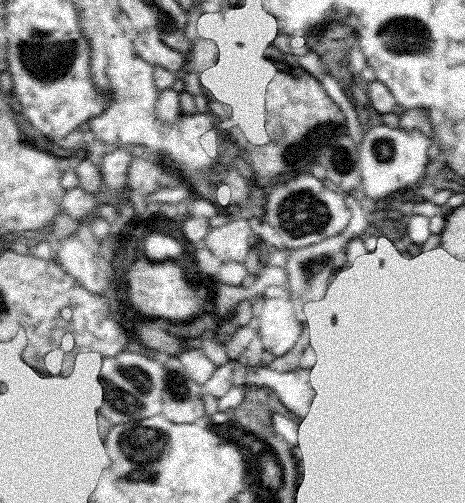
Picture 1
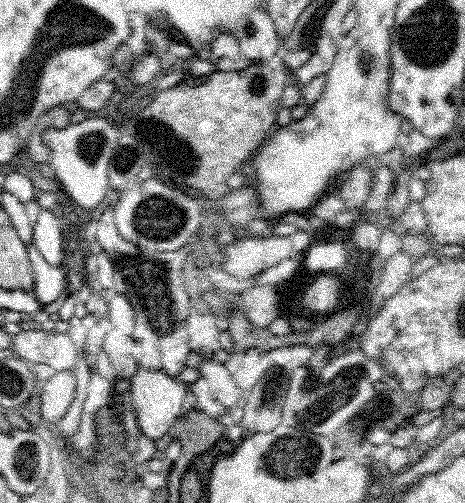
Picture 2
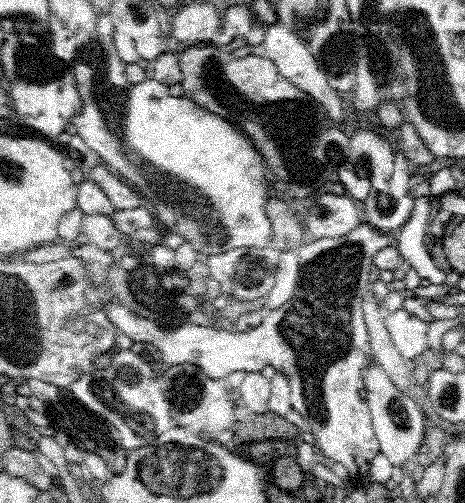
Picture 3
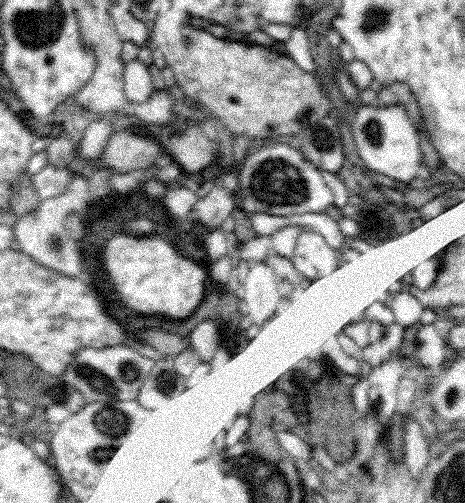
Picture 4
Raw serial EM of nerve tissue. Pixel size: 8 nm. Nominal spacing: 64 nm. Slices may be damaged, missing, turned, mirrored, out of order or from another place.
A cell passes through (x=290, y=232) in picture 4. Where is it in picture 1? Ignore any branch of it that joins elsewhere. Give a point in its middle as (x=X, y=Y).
(x=309, y=268)

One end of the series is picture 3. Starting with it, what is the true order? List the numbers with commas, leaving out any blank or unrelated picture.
3, 2, 1, 4

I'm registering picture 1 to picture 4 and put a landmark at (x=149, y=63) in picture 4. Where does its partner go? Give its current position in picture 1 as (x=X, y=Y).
(x=183, y=92)

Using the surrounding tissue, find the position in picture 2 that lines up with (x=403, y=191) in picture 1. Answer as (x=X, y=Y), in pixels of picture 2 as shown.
(x=61, y=183)

